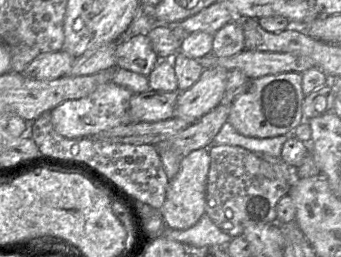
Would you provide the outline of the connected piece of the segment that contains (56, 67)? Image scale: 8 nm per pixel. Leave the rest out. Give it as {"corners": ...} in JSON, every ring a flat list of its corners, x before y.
{"corners":[[66,51,39,54,21,73,36,80,54,80,68,75,76,58]]}

